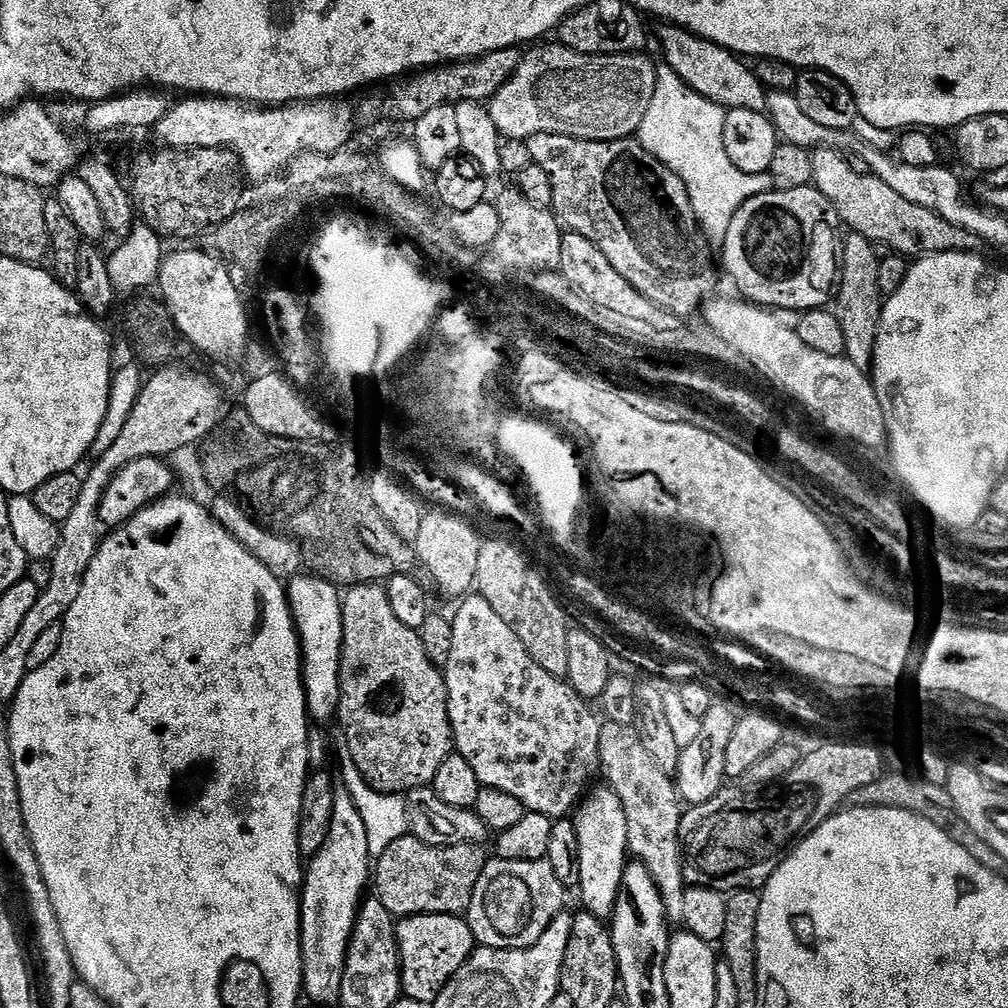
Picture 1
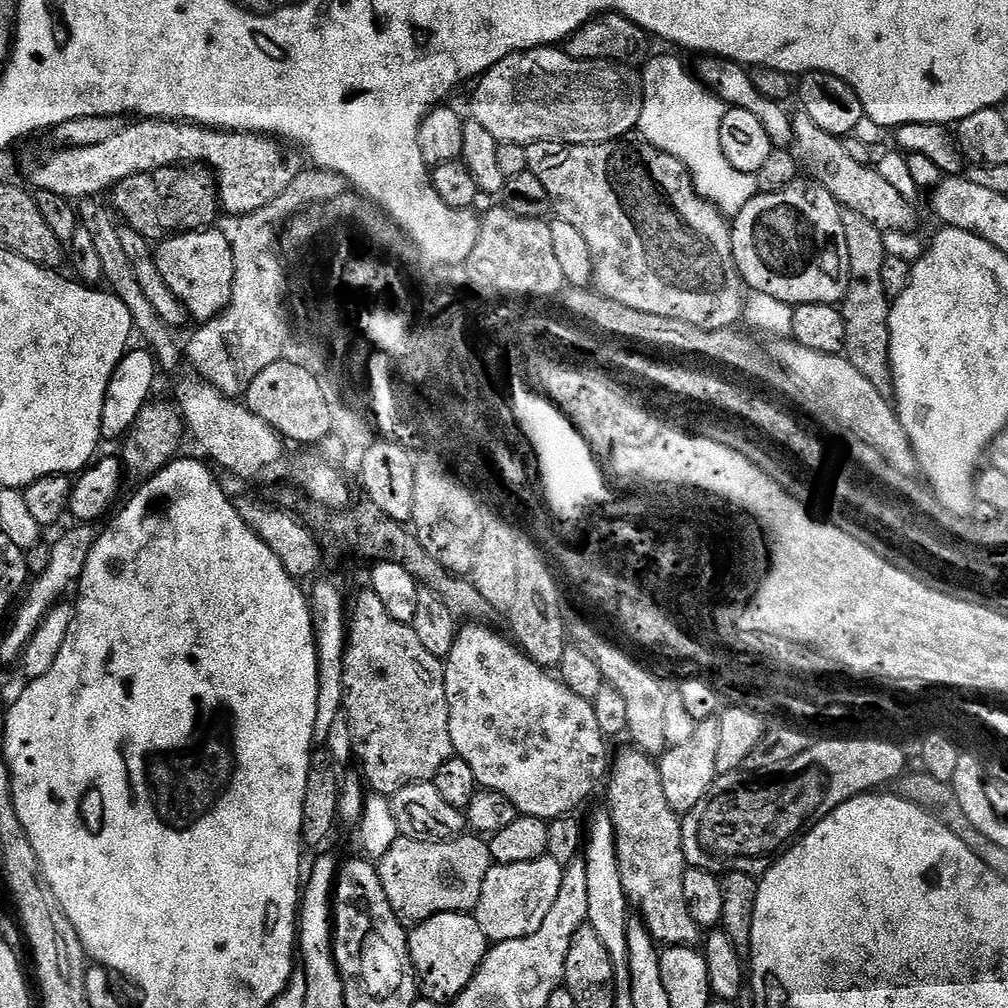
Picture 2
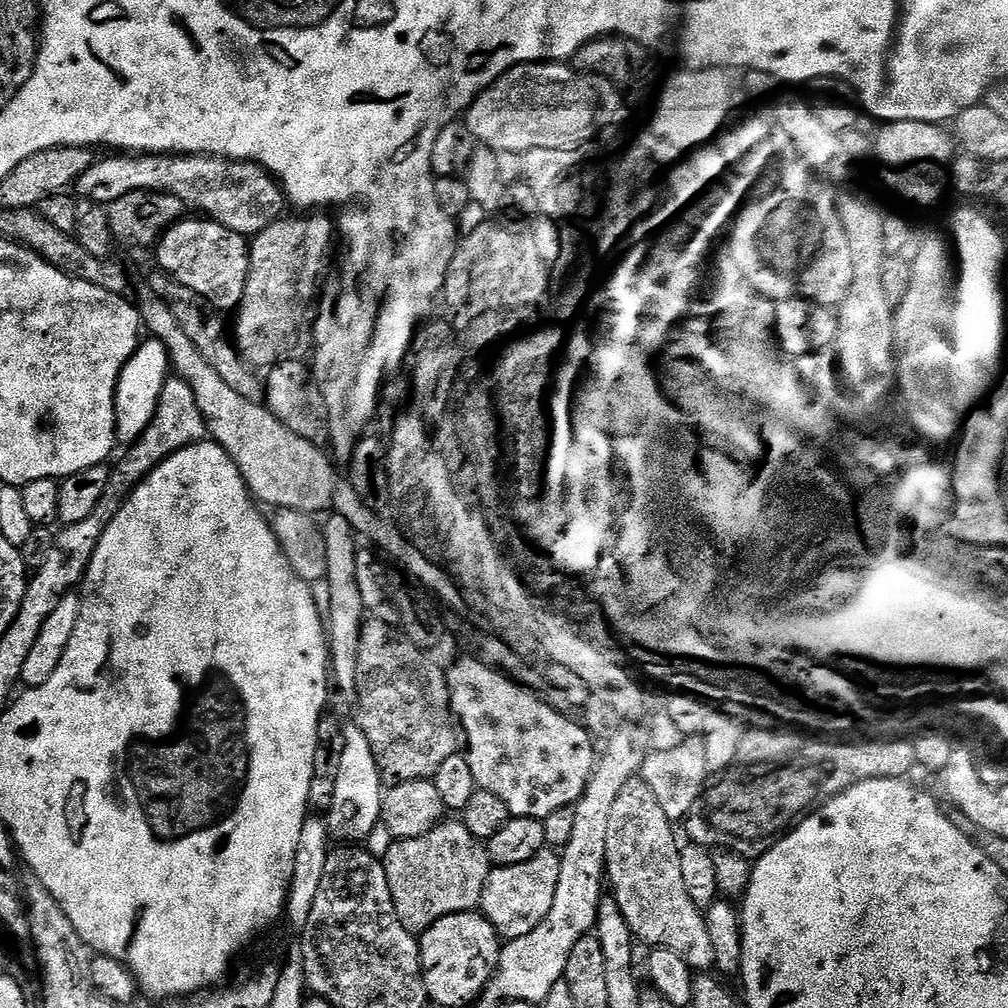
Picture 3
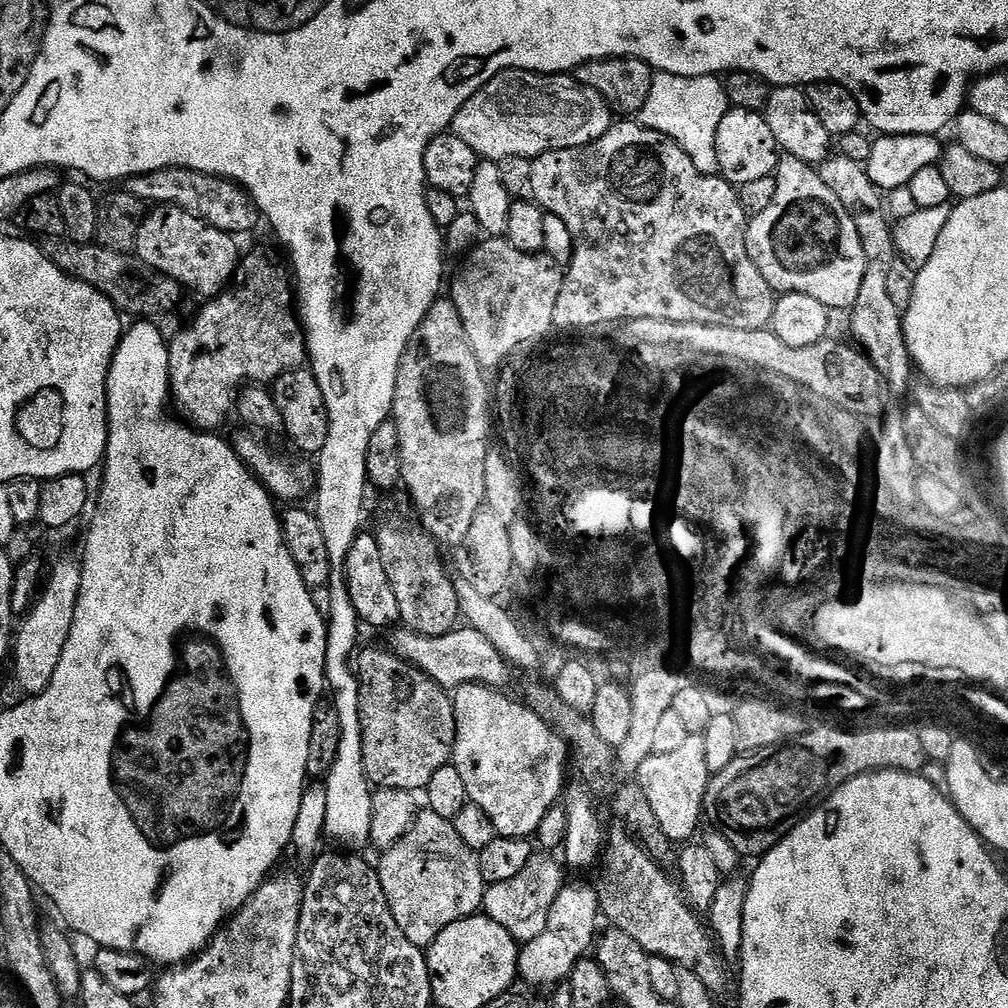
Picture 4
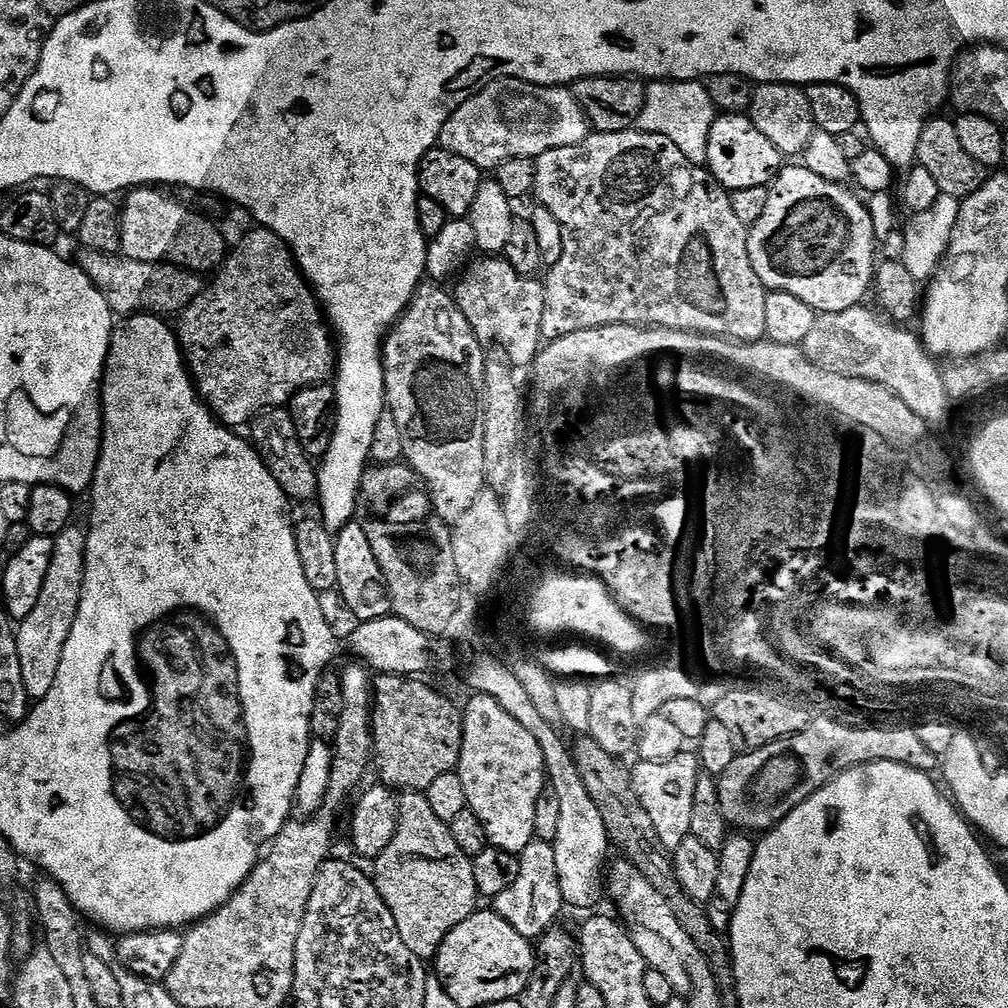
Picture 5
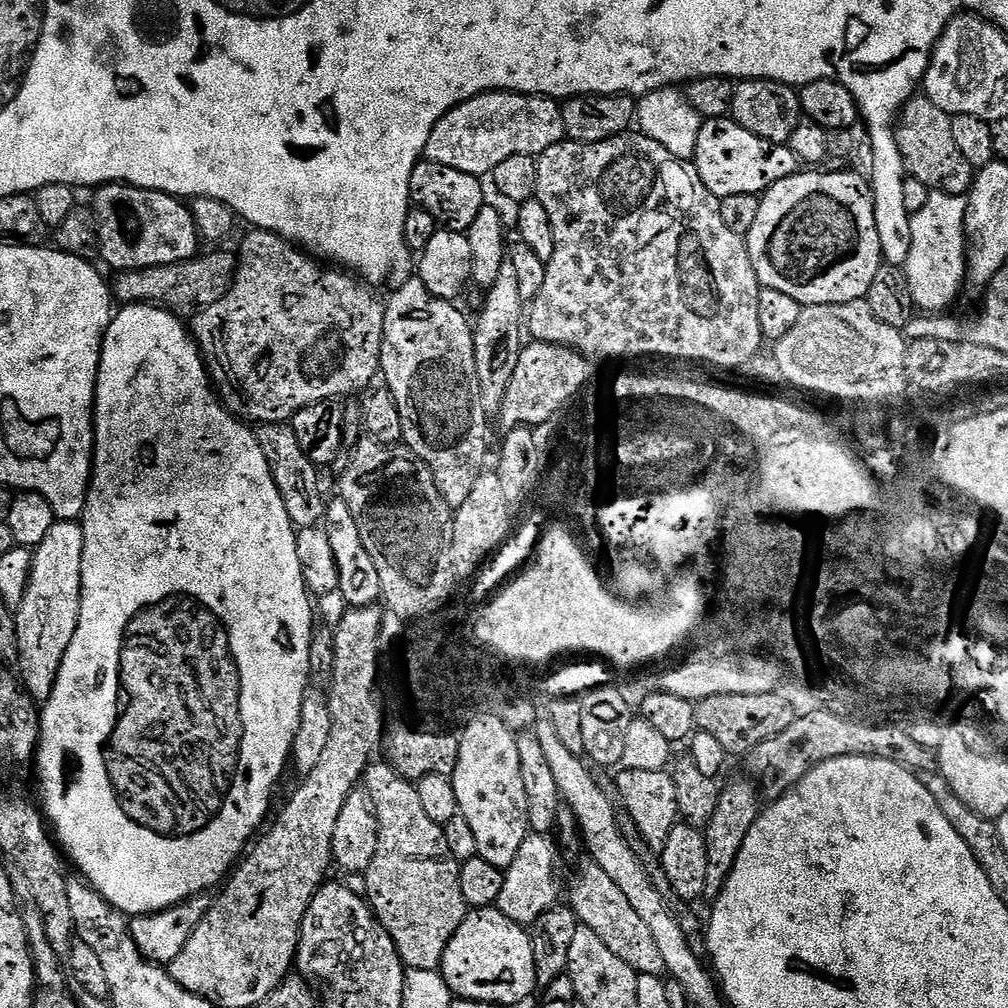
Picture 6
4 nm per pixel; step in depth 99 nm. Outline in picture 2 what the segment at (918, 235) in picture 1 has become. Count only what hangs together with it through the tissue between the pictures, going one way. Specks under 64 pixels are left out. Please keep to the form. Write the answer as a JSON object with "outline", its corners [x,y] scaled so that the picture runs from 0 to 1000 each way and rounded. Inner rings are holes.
{"outline":[[[796,109],[791,110],[791,113],[789,112],[785,118],[792,151],[801,170],[802,167],[806,170],[803,171],[805,178],[814,183],[819,188],[823,188],[826,196],[834,204],[852,217],[862,218],[869,227],[876,230],[902,229],[907,226],[908,203],[902,201],[887,185],[883,184],[876,173],[871,171],[868,166],[847,161],[837,148],[836,142],[830,136],[819,133],[812,125],[808,125],[806,118]]]}

